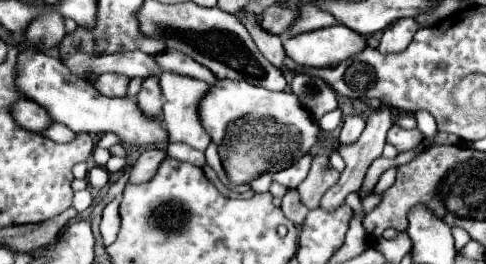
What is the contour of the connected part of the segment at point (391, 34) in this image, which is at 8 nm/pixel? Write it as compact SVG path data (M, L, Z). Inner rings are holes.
M407 18L407 20L397 20L395 24L391 24L389 28L383 30L383 38L381 38L381 44L379 44L379 52L381 54L395 54L395 52L403 52L409 42L411 42L411 36L419 30L417 22L413 18Z

